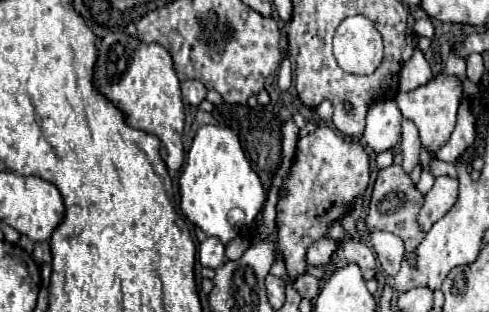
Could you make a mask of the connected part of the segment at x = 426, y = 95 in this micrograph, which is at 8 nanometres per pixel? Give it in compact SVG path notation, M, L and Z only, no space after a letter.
M439 73L433 81L429 81L423 87L417 87L415 91L409 91L405 99L397 99L397 105L405 119L413 121L419 129L421 145L425 151L429 151L433 157L435 153L449 141L455 121L457 121L457 107L461 99L461 81L457 77L449 77L445 73Z

